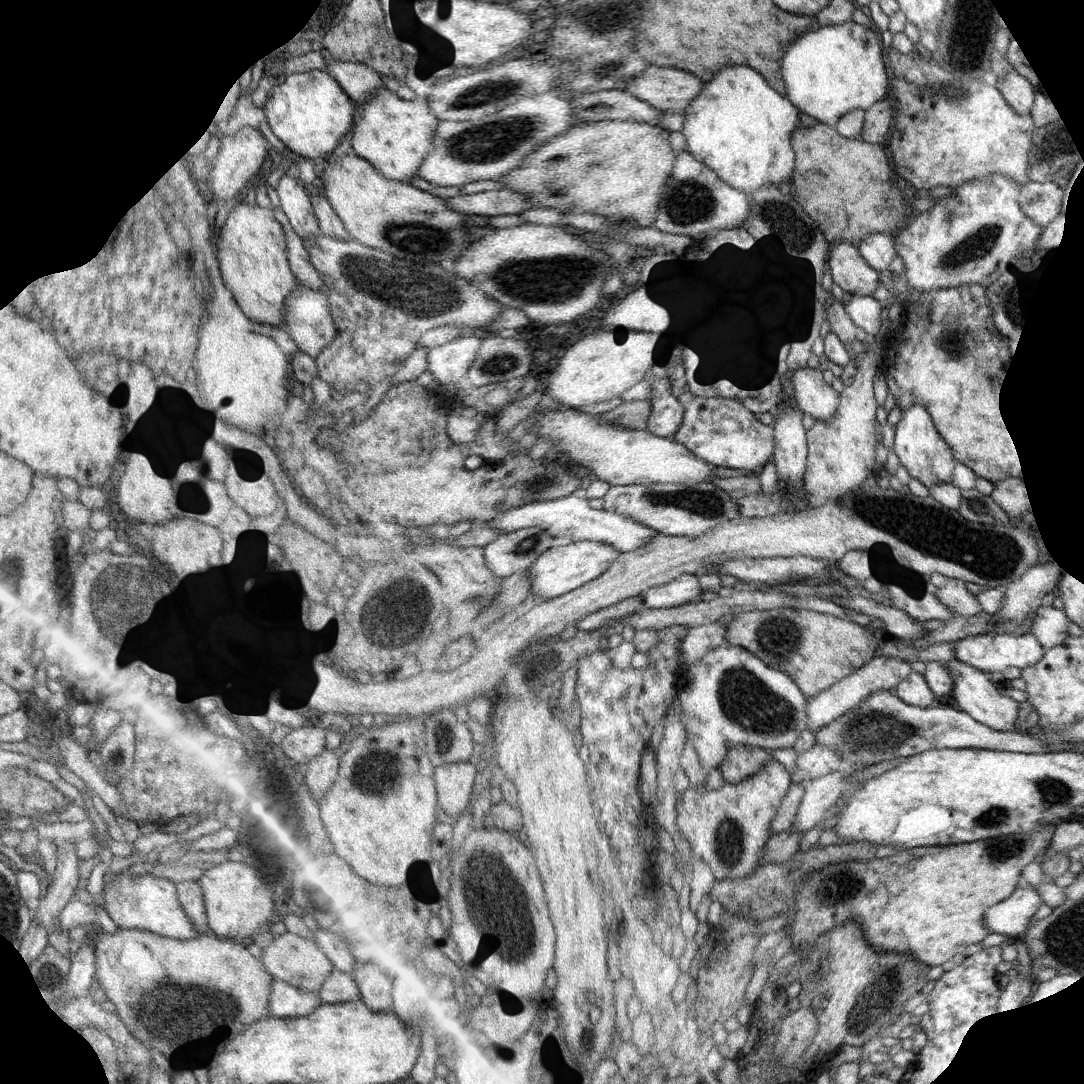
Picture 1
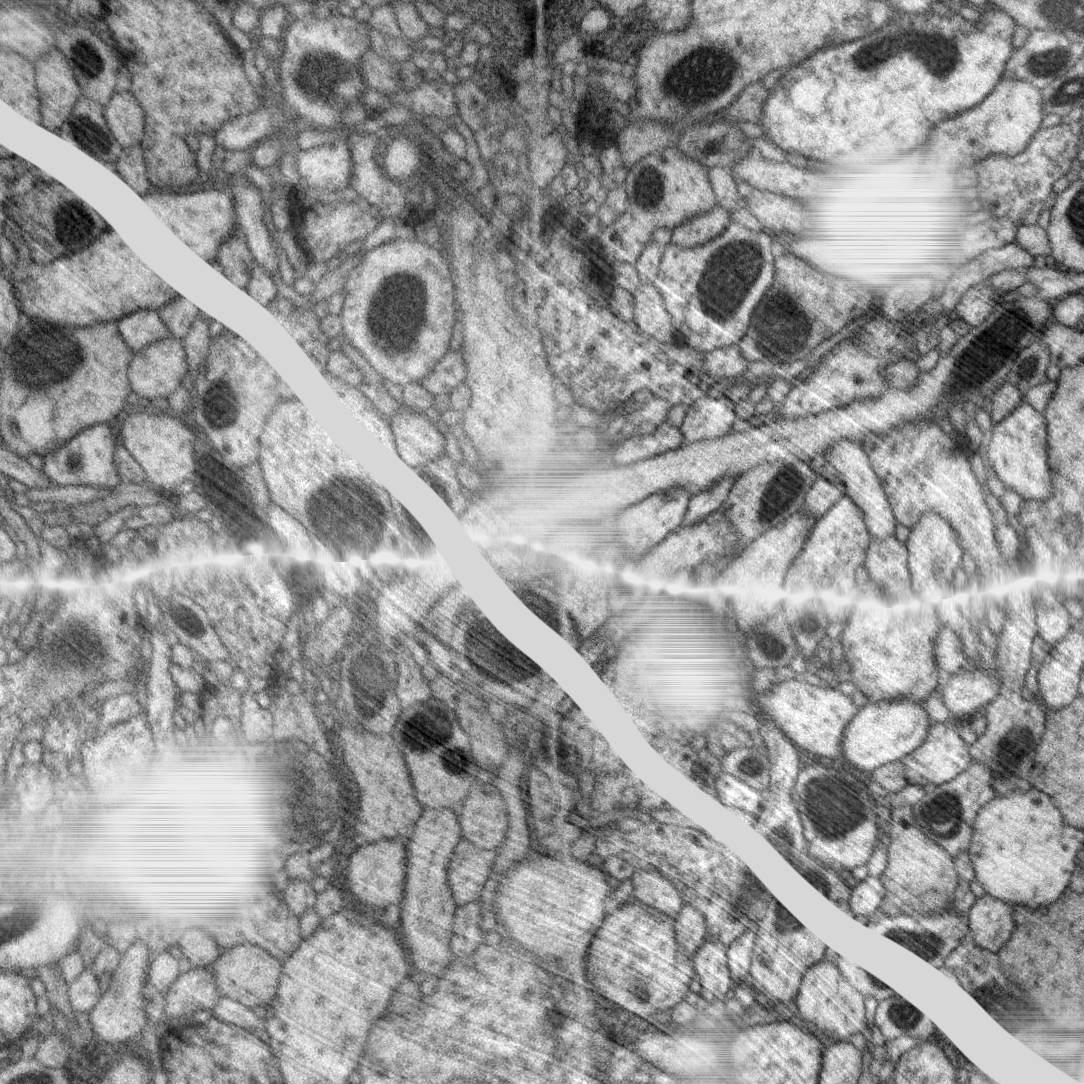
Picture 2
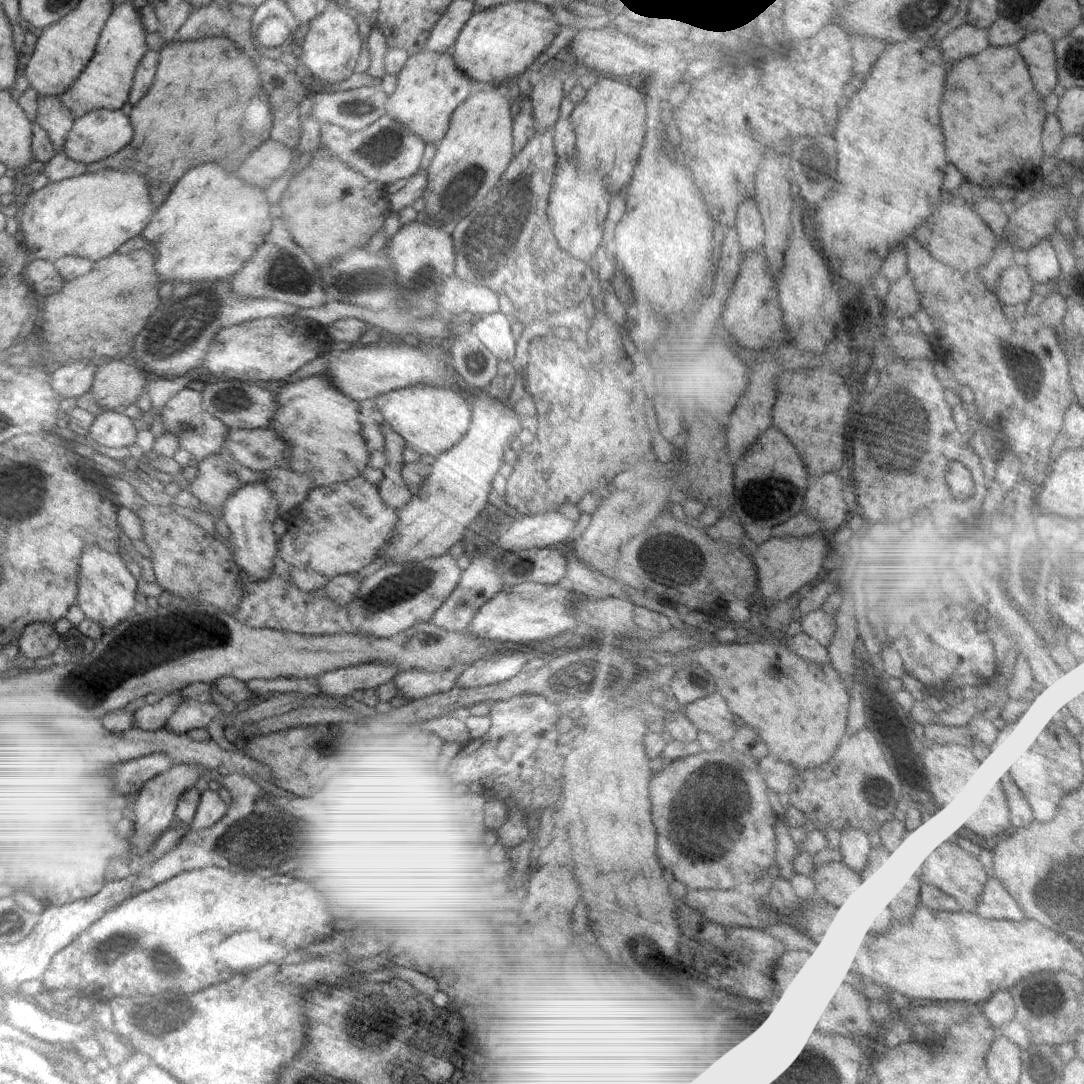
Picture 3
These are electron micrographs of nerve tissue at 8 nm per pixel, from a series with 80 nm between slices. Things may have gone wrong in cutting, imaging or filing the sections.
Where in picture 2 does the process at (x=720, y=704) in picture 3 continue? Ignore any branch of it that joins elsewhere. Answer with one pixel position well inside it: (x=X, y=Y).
(x=416, y=439)

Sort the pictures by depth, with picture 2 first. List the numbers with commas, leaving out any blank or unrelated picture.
2, 1, 3

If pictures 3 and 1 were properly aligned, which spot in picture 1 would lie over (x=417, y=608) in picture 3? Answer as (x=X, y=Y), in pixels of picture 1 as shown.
(x=657, y=516)

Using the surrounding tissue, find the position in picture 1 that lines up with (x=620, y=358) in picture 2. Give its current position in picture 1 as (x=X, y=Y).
(x=632, y=708)

